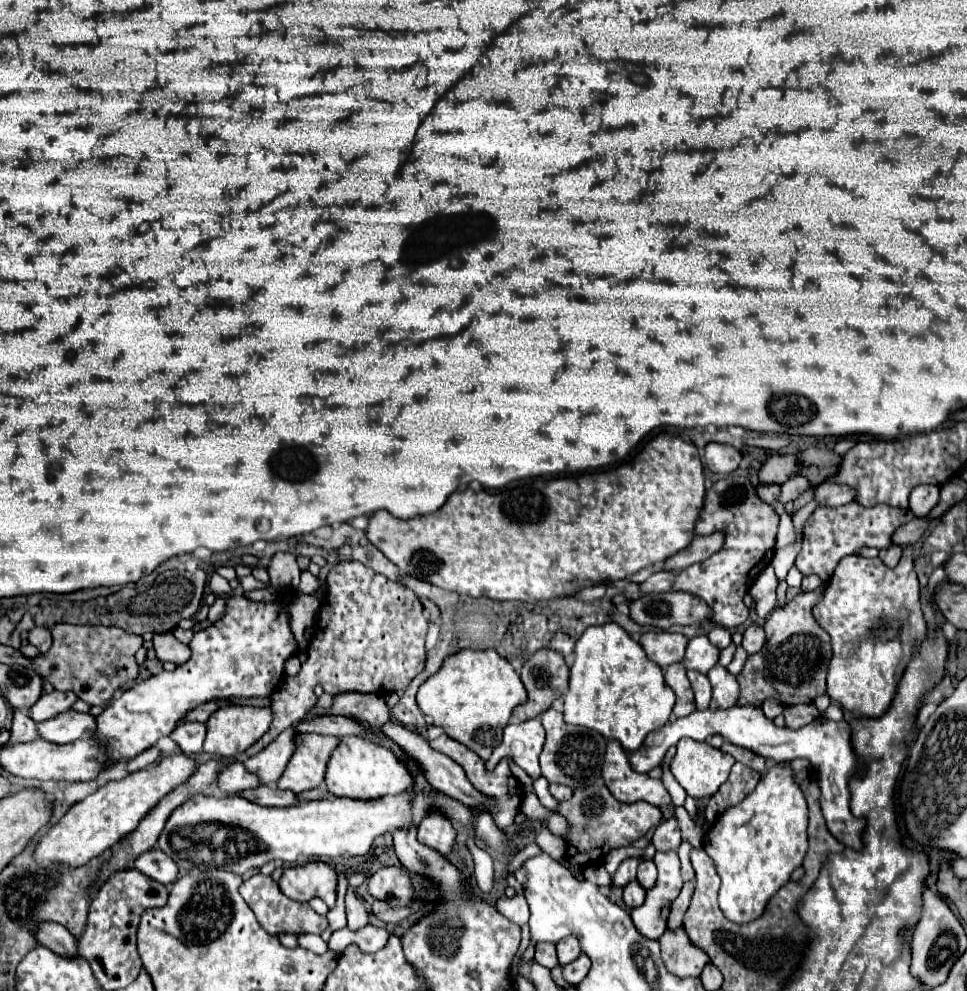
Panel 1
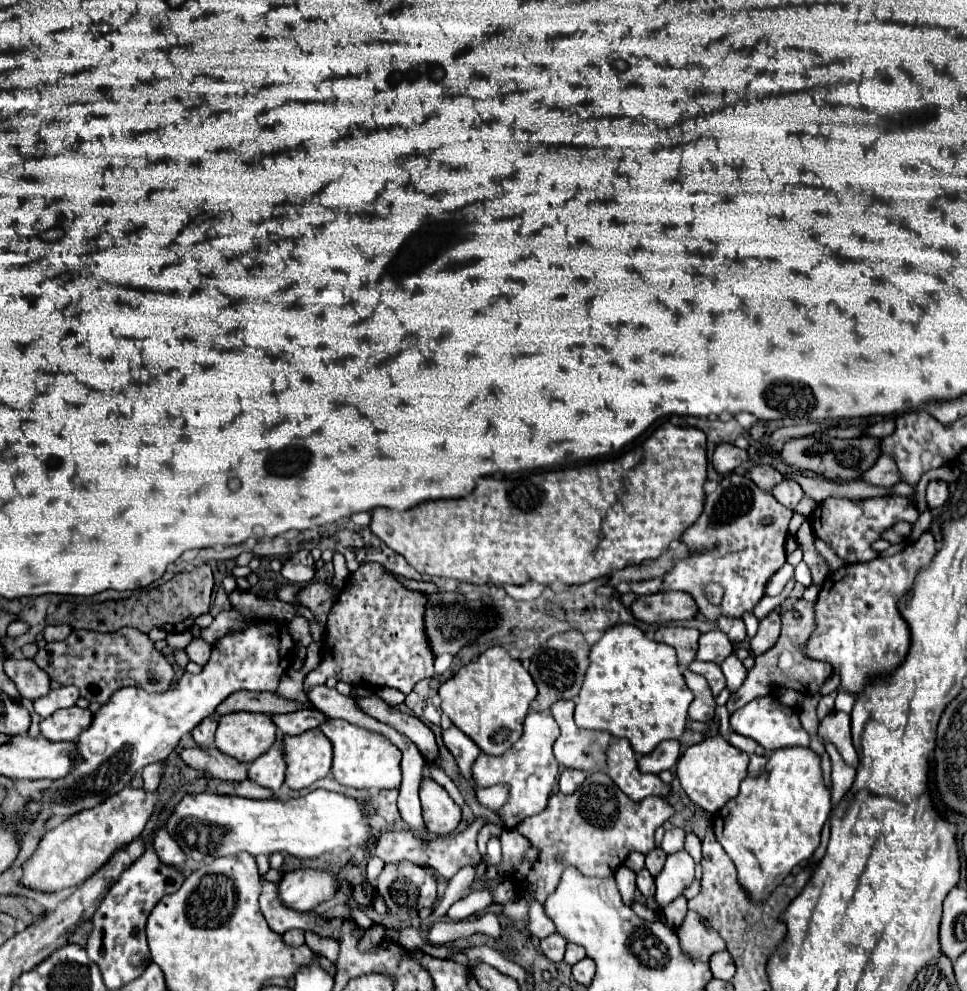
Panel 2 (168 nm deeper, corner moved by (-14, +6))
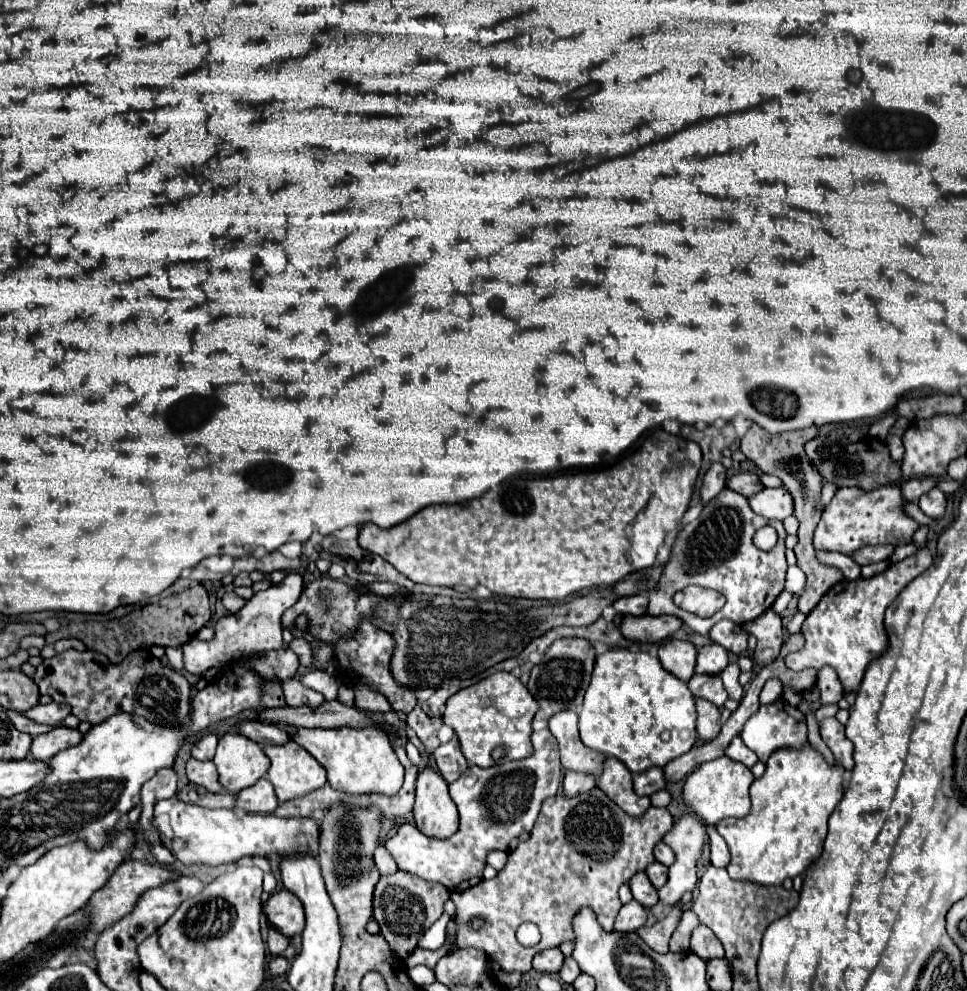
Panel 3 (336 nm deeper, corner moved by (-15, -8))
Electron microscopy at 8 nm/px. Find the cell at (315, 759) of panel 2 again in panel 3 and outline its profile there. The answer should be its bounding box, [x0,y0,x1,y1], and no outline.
[263,742,327,802]

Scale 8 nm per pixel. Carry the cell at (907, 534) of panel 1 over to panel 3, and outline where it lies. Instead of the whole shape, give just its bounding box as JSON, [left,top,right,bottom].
[851,546,893,564]

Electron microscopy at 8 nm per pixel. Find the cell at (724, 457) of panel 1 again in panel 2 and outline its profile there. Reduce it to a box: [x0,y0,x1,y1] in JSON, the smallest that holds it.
[712,444,748,474]

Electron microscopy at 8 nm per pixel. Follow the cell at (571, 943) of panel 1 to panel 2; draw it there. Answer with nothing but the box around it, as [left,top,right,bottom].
[564,944,586,964]

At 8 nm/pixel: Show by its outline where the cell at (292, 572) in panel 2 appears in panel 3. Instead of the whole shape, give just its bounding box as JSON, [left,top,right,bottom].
[183,572,303,676]

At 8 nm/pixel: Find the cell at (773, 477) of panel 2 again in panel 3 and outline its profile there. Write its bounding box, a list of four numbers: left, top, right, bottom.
[727,472,763,496]

